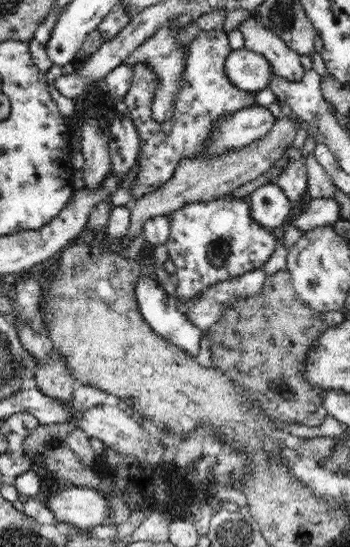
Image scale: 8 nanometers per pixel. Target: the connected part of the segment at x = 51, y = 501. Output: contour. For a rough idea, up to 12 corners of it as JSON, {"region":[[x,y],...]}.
{"region":[[70,485],[43,506],[83,530],[110,516],[100,491]]}

